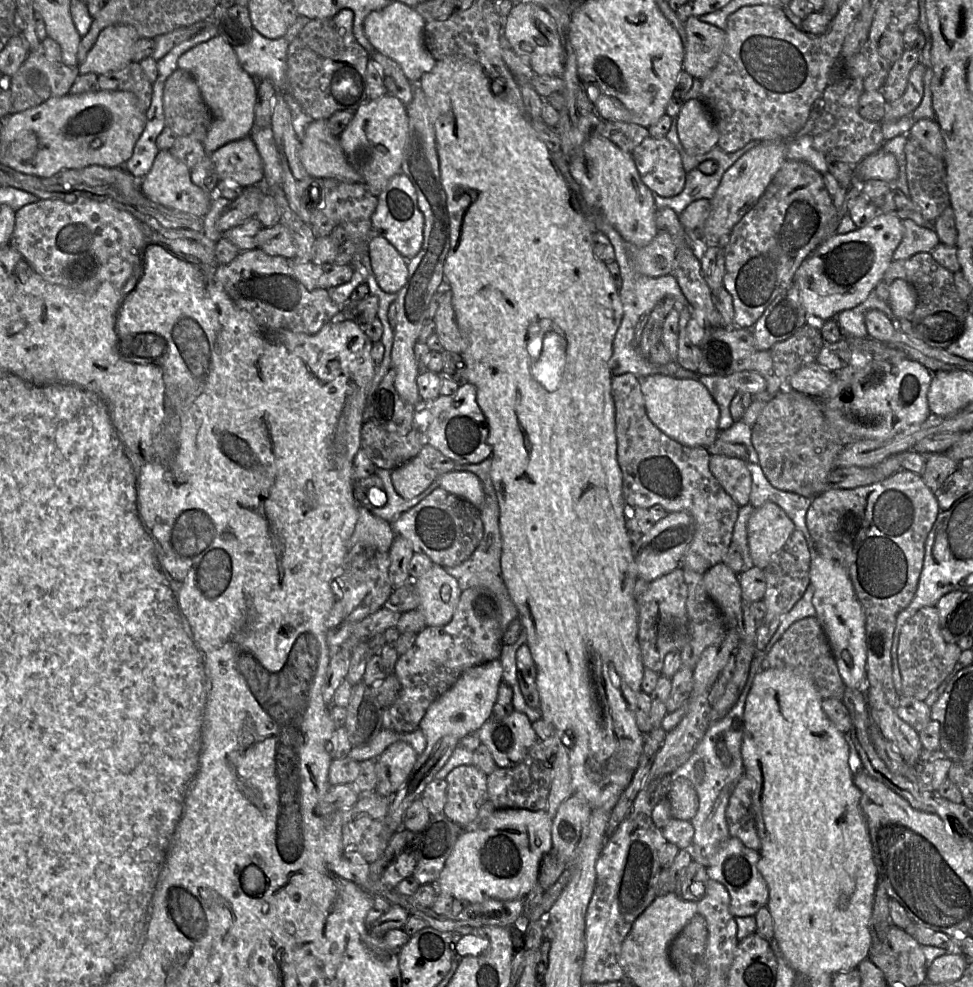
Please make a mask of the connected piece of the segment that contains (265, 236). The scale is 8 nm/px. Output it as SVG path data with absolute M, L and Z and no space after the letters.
M282 223L271 227L263 227L258 233L257 245L258 248L269 255L279 255L293 259L297 254L293 236Z

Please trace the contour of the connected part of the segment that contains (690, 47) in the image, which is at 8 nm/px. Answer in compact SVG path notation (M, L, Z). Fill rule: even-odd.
M690 16L683 24L687 37L683 70L695 79L703 80L718 63L726 33L695 16Z

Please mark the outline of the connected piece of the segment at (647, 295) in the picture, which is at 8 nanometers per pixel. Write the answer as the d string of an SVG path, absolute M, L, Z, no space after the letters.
M596 217L594 222L597 231L602 231L608 236L614 248L615 261L618 263L621 275L619 297L623 306L623 317L613 340L612 355L609 360L609 367L612 376L631 373L639 379L640 377L651 374L670 375L683 379L696 378L698 376L697 372L692 372L682 368L676 363L676 361L670 360L667 364L655 365L648 360L648 357L643 356L639 351L641 335L645 323L651 311L662 298L672 297L675 301L674 309L680 310L683 307L688 307L687 300L677 283L676 278L673 274L660 277L649 277L638 273L628 254L628 243L624 241L617 230L602 217Z

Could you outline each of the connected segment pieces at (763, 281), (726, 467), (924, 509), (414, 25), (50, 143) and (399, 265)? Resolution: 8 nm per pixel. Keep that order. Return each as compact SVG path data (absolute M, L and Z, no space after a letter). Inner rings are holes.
M786 160L756 204L733 227L724 248L723 287L732 297L735 327L753 327L767 306L792 284L802 261L819 244L836 234L840 219L839 210L826 190L823 175L808 163Z
M719 454L709 458L710 471L739 507L749 503L751 493L752 477L747 462L742 458Z
M901 469L889 478L871 485L822 492L812 497L806 513L806 526L815 550L838 562L846 570L865 614L866 697L871 720L908 765L920 760L923 746L918 732L897 714L899 694L895 690L892 677L892 640L897 616L910 605L915 596L923 568L926 539L939 512L936 495L926 486L922 477Z
M393 1L387 7L371 12L365 18L363 28L375 50L396 62L411 82L418 83L422 75L430 72L437 62L425 46L425 25L425 19L415 8Z
M101 89L51 97L3 119L1 163L38 177L51 177L64 169L91 165L124 167L147 121L132 92ZM94 140L99 140L100 146L92 147Z
M374 236L369 243L372 272L379 286L387 293L398 293L405 285L408 260L383 236Z

